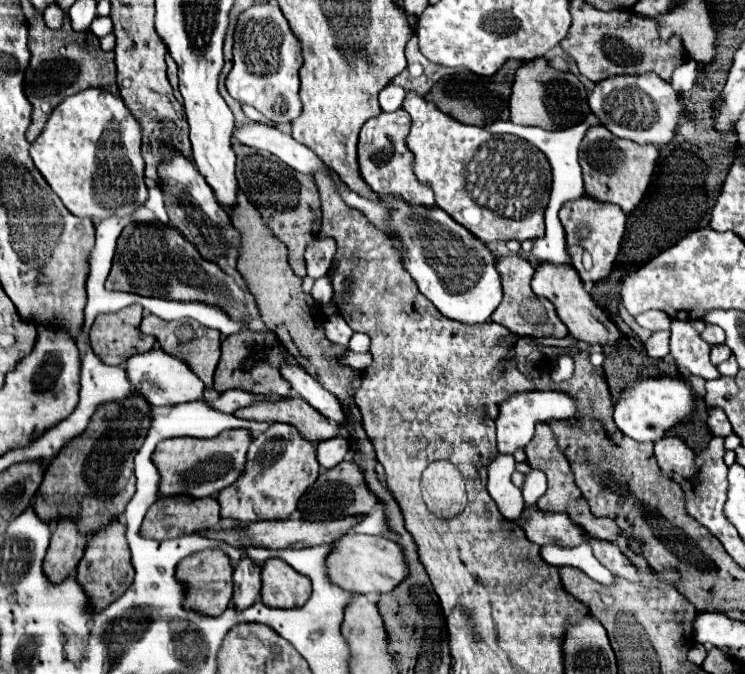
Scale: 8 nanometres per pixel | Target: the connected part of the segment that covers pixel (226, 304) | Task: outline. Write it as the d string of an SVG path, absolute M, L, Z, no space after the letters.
M132 223L122 231L106 289L180 301L206 301L220 305L234 319L244 315L244 291L236 281L216 263L206 261L190 241L164 223Z

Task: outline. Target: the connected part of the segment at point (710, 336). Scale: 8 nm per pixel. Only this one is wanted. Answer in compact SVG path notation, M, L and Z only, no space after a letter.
M706 323L706 329L700 333L700 337L708 343L708 345L720 345L720 343L724 343L724 329L720 329L720 327L716 327L716 325L708 325Z

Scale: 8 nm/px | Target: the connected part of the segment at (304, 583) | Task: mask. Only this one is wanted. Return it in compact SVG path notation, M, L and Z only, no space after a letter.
M268 559L262 567L262 603L276 609L302 607L312 595L312 583L282 559Z

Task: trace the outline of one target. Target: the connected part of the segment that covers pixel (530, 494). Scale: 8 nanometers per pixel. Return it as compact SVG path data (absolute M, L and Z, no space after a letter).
M530 469L524 475L524 485L522 485L522 495L526 505L534 505L540 499L540 493L546 491L546 475L538 469Z

